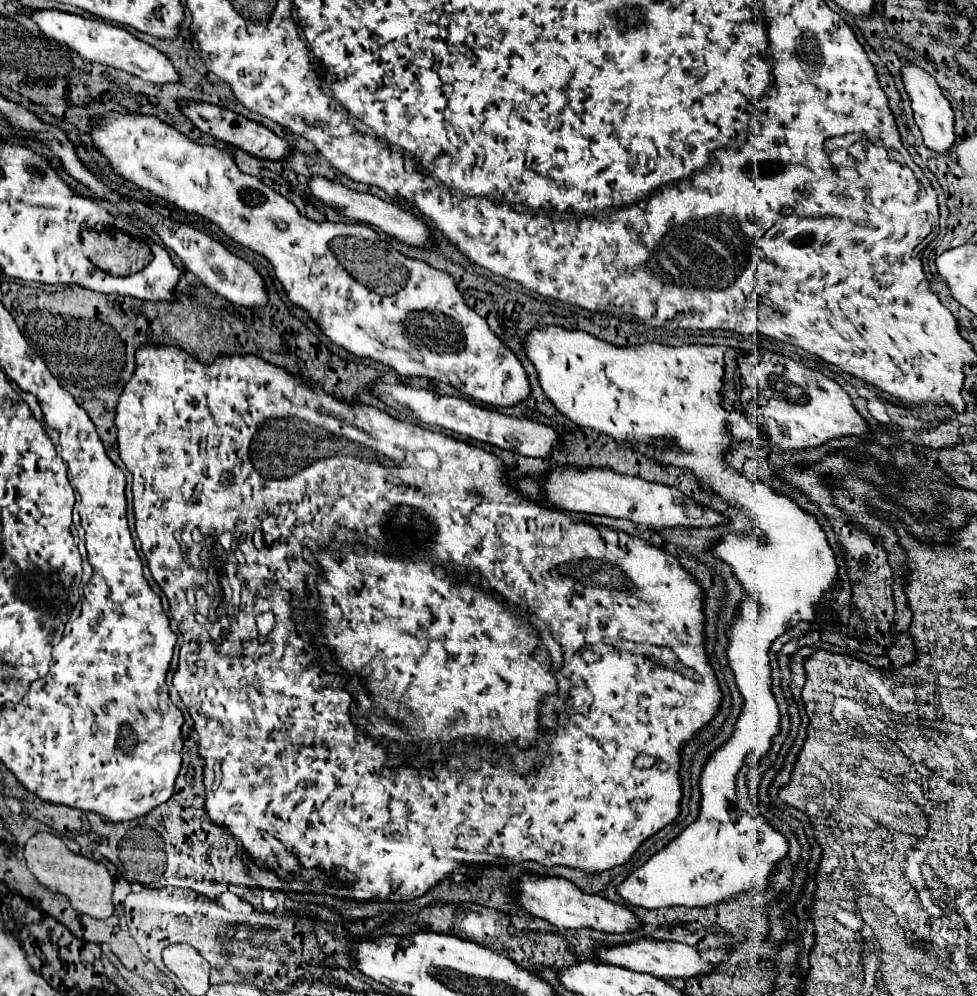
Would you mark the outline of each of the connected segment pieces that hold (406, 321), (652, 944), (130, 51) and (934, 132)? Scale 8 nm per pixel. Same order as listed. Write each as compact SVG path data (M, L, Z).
M106 112L102 118L94 118L92 124L92 140L96 148L110 160L112 168L124 180L130 180L136 186L174 202L186 212L208 218L232 240L268 258L286 290L288 300L308 310L312 320L334 344L346 348L354 356L388 364L400 376L426 376L430 380L436 378L452 384L466 396L484 404L514 406L530 396L528 374L516 354L488 328L482 316L466 306L448 274L428 266L422 260L412 260L398 254L378 236L376 230L366 224L318 224L300 216L296 206L284 196L270 190L258 178L242 174L228 150L194 144L184 134L154 116L142 116L136 112Z
M650 938L638 940L634 944L622 944L616 948L596 948L600 960L620 966L620 968L628 968L634 972L644 972L644 974L652 974L660 980L666 978L696 978L696 976L708 976L716 970L716 964L704 960L700 956L700 952L692 946L686 944L678 944L678 942L656 942Z
M36 10L32 12L32 20L40 26L40 30L48 38L54 38L60 44L66 44L68 48L76 50L82 58L90 62L100 62L100 64L124 70L152 84L180 82L180 74L172 66L172 62L162 52L158 52L154 46L134 38L126 28L106 24L102 20L90 20L90 18L82 18L82 16L68 14L68 12L58 12L58 10Z
M906 64L902 68L902 80L906 86L906 92L912 100L912 110L914 110L914 120L924 136L924 144L926 148L938 152L938 154L948 154L956 134L954 134L954 112L950 108L950 102L944 98L944 94L940 92L936 80L922 68L918 68L916 64Z

